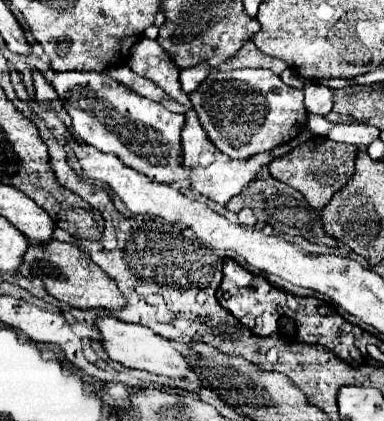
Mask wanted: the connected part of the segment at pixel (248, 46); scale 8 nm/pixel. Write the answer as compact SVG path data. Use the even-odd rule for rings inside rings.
M251 40L245 42L245 46L241 50L237 50L237 54L233 54L233 58L229 62L223 62L223 66L219 66L219 70L227 70L227 68L269 68L277 74L285 72L289 66L279 60L279 58L271 58L265 56Z

